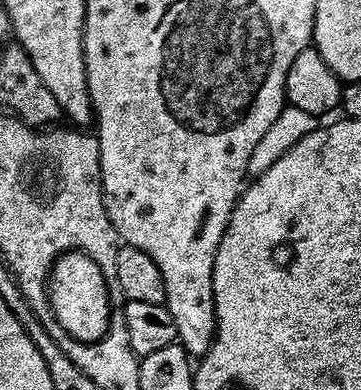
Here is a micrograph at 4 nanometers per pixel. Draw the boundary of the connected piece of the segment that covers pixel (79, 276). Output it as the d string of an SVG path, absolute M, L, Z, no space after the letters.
M67 251L54 263L49 281L50 304L58 324L76 340L94 343L106 335L110 326L110 297L103 271L90 255Z

